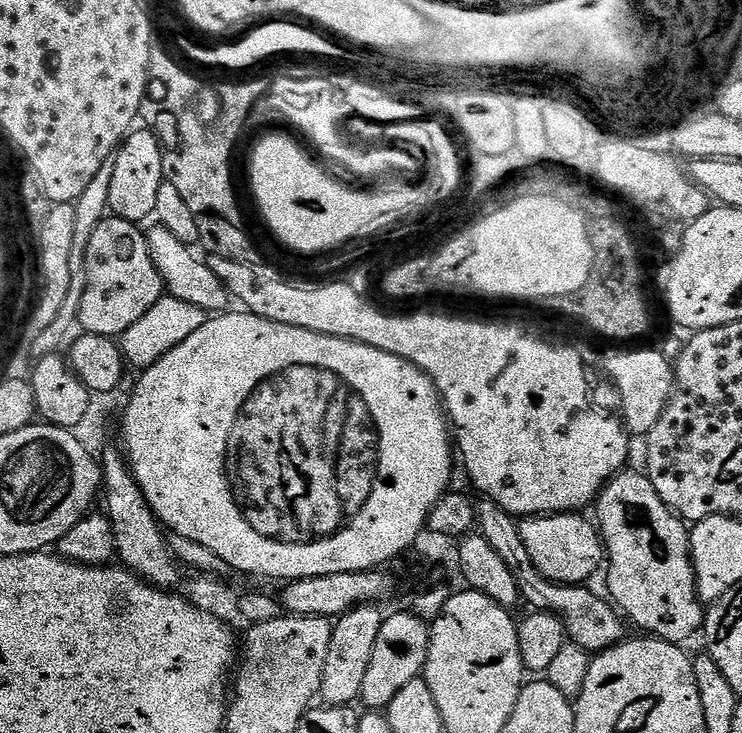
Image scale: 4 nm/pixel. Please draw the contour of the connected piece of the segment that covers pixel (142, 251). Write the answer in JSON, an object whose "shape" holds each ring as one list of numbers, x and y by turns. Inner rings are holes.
{"shape":[[108,214,90,237,86,248,86,286,79,327,87,334,120,338,161,297,166,289,150,258,148,237,137,225]]}

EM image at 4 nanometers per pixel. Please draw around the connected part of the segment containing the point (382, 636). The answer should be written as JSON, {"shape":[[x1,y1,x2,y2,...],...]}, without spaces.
{"shape":[[401,610,393,616,385,615,382,630,378,630,378,642,374,642,374,658,370,658,370,670,366,670,366,678,362,681,359,703,365,704,363,707,368,710,387,709,388,704,394,702,394,694,398,694,406,682,417,679,423,673,431,637,429,621,419,620,413,612]]}

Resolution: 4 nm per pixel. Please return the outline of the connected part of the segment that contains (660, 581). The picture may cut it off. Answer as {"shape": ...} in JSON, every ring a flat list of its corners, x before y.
{"shape":[[625,470,613,476,596,497,595,508,594,520,604,541,611,603,629,621,645,628,645,633,661,640,684,642,687,636,697,635,706,608,696,593,689,525,662,502,643,471]]}

